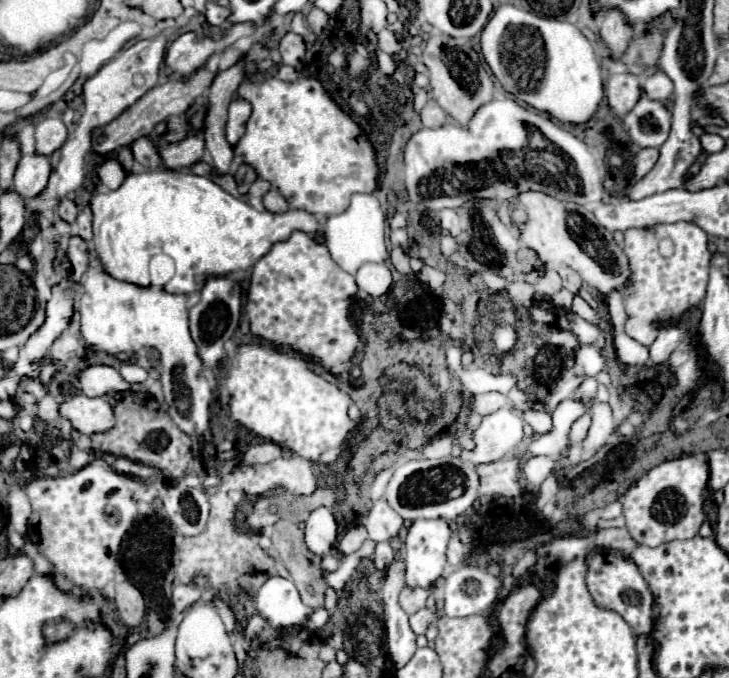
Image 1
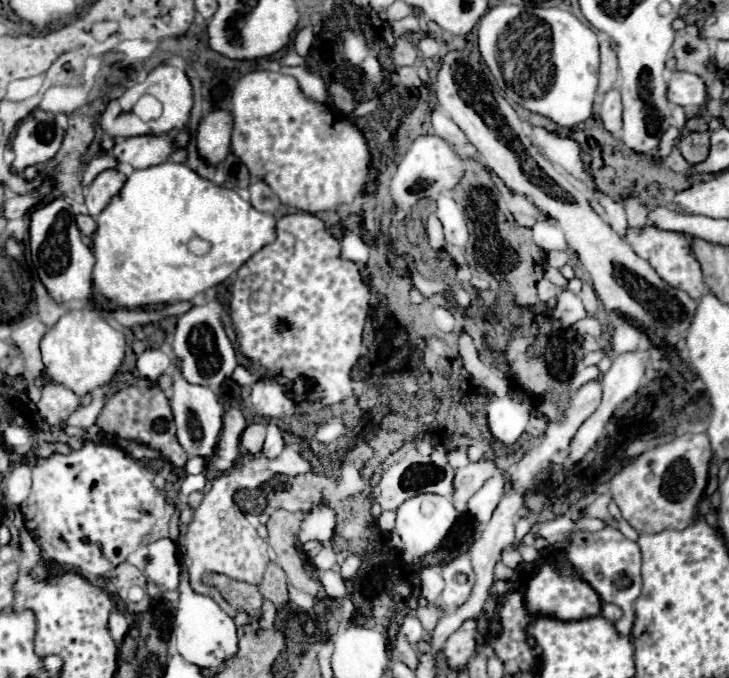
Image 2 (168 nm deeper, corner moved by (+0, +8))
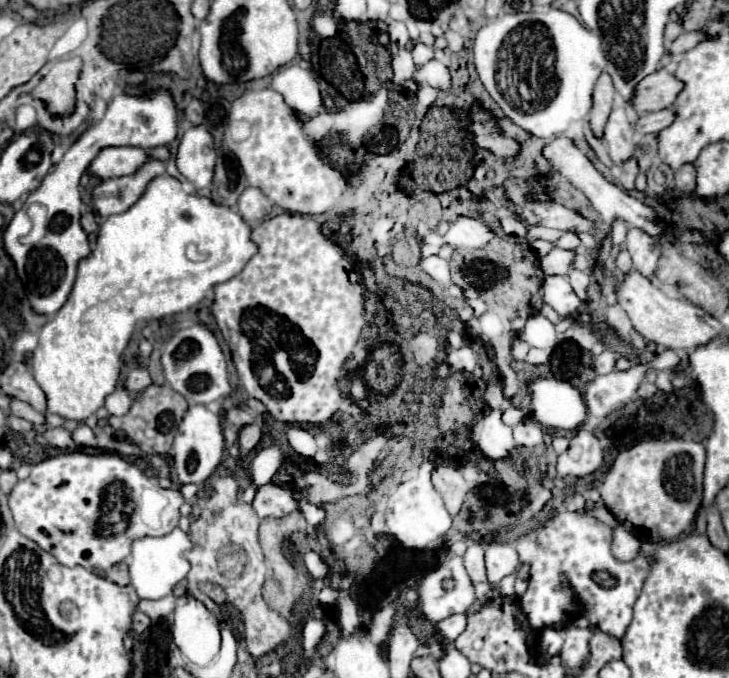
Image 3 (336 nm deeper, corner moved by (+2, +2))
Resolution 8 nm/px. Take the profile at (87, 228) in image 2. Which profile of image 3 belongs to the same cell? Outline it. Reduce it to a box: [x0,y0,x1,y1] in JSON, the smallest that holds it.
[81,212,99,234]

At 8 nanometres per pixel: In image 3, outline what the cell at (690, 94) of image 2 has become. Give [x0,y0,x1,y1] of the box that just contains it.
[629,68,683,114]

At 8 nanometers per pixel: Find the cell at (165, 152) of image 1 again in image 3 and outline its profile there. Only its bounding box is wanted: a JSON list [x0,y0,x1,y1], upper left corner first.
[89,148,147,180]

